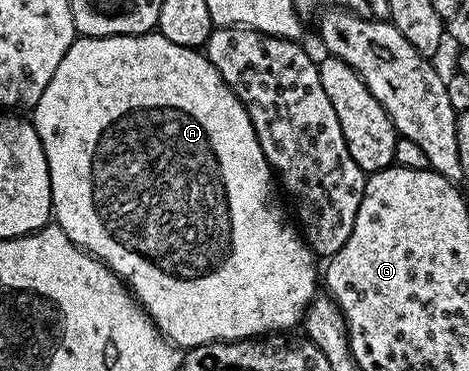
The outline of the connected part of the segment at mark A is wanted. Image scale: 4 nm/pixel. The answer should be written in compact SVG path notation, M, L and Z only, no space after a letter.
M158 33L76 38L65 57L61 57L53 81L45 85L45 93L41 93L41 101L37 101L33 109L33 122L49 165L54 222L78 247L100 259L127 284L147 317L154 321L155 328L176 348L190 349L206 343L234 343L240 339L267 337L272 333L290 332L287 331L290 327L298 328L302 324L308 305L316 298L315 286L321 283L320 268L319 271L315 268L317 256L308 247L289 211L287 216L283 208L284 200L277 190L277 180L265 153L261 153L253 121L243 102L232 93L229 85L225 85L221 73L213 69L202 50L173 45L173 41Z

